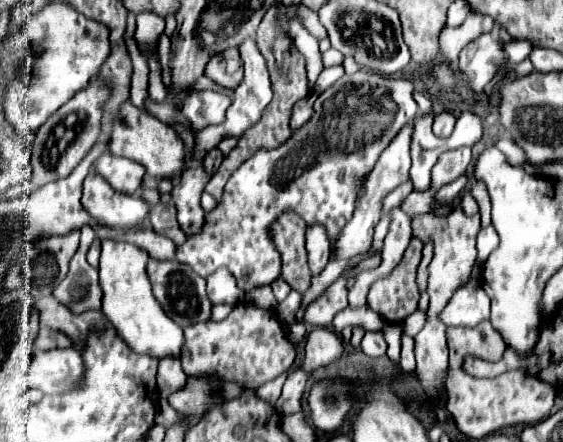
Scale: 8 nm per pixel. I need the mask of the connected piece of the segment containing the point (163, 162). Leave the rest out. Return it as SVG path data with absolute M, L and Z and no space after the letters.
M129 100L121 106L121 116L113 122L109 152L143 164L149 176L159 176L159 178L179 176L189 158L185 142L179 138L179 134L169 124L163 124L159 118L151 116L143 108L137 108Z

